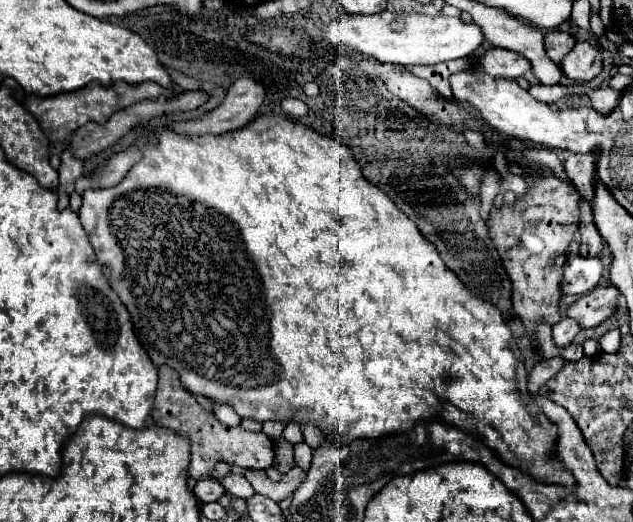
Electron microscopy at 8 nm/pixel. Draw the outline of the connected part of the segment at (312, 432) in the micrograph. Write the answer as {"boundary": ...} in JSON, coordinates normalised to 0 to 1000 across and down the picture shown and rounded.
{"boundary":[[[493,808],[477,812],[477,831],[480,831],[480,843],[490,847],[493,858],[502,858],[502,847],[509,843],[509,828]]]}

